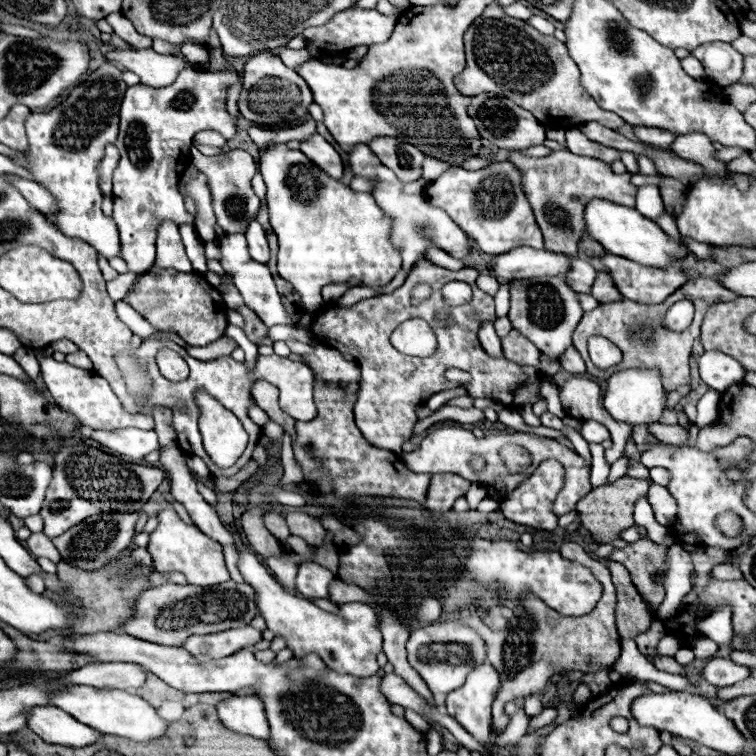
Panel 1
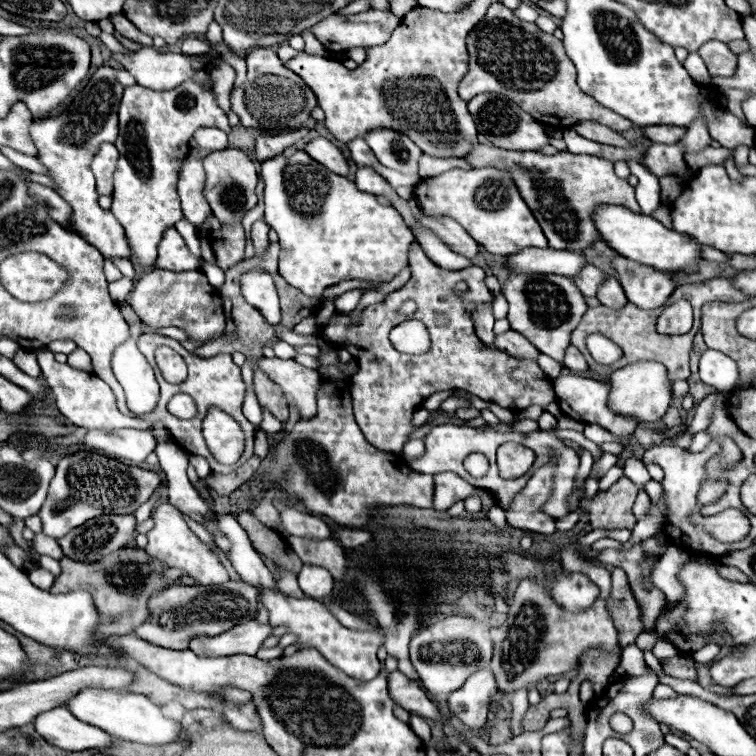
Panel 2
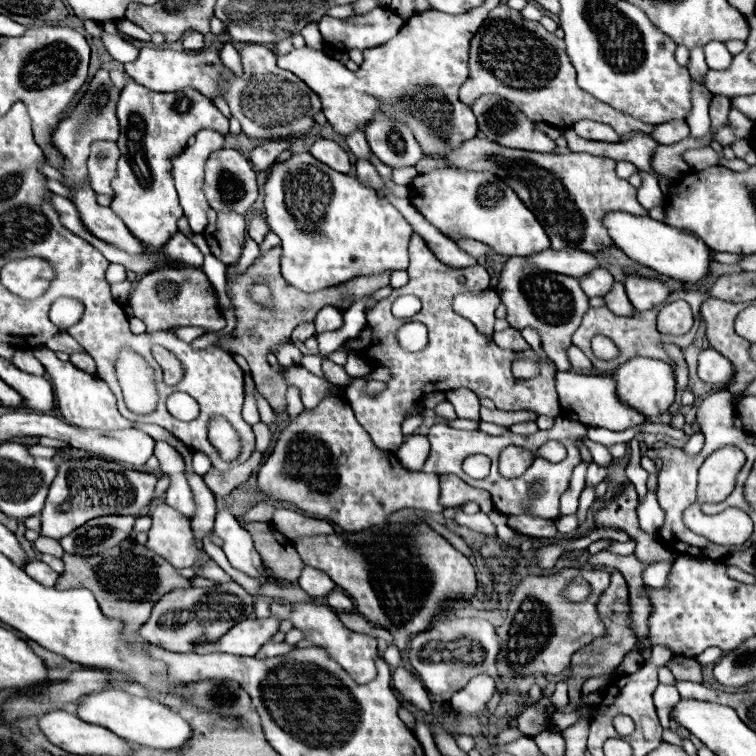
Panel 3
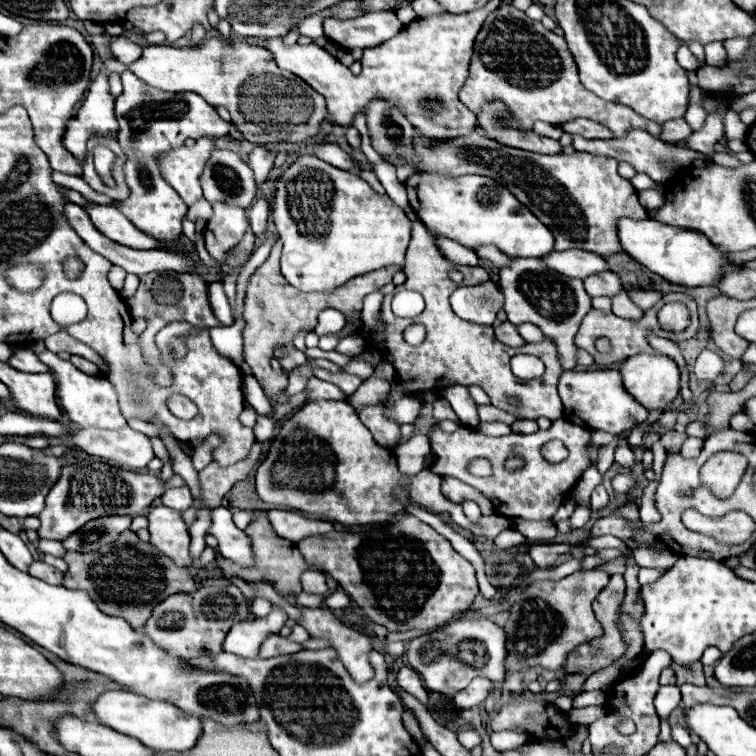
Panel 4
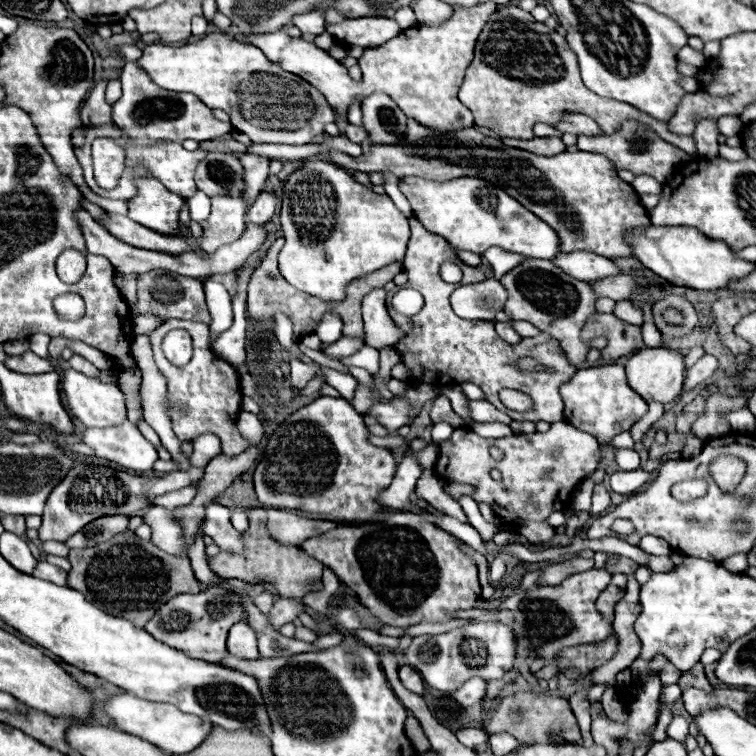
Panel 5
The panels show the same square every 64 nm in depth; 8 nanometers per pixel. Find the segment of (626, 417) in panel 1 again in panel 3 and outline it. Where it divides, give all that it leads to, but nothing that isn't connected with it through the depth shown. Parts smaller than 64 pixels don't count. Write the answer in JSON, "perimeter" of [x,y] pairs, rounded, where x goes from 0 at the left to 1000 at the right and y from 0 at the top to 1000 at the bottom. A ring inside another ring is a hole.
{"perimeter":[[[852,471],[833,474],[815,489],[815,500],[817,500],[820,526],[825,526],[825,532],[831,532],[831,537],[841,537],[854,553],[878,548],[884,542],[884,537],[892,532],[892,524],[894,524],[892,487],[876,476],[852,474]]]}

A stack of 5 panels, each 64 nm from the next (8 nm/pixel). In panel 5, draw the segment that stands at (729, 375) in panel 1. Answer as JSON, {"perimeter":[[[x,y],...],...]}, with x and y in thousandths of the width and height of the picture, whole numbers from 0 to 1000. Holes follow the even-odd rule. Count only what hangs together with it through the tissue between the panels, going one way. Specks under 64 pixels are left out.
{"perimeter":[[[931,468],[913,489],[910,489],[910,497],[907,497],[907,505],[905,505],[905,516],[913,519],[915,513],[921,513],[923,508],[934,505],[937,500],[944,497],[944,492],[950,489],[950,476],[939,468]]]}

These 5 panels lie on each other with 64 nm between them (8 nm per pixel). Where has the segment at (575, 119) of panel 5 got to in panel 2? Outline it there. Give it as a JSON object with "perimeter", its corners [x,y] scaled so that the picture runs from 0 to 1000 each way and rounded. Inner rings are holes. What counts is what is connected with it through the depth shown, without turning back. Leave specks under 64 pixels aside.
{"perimeter":[[[775,159],[775,161],[762,164],[759,172],[762,172],[767,180],[772,180],[772,183],[778,183],[778,185],[786,185],[786,188],[794,188],[794,190],[820,193],[820,196],[831,196],[831,193],[836,193],[825,180],[810,175],[804,167],[791,164],[791,161],[778,161],[778,159]]]}

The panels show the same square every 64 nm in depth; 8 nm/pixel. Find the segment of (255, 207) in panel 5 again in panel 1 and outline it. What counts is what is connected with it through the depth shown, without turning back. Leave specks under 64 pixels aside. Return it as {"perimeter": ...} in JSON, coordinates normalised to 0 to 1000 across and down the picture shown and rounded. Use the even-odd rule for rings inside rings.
{"perimeter":[[[339,291],[328,299],[325,304],[325,315],[328,315],[328,328],[331,328],[331,339],[339,347],[354,347],[357,333],[354,333],[354,317],[352,317],[352,307],[347,302],[347,296],[341,296]]]}

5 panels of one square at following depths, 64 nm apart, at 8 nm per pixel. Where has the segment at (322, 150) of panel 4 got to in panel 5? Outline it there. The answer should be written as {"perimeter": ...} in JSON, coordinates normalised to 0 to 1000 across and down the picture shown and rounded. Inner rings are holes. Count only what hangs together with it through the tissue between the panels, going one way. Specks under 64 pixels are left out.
{"perimeter":[[[540,156],[529,190],[489,190],[489,201],[468,209],[437,201],[434,209],[455,222],[476,228],[516,228],[532,233],[558,233],[566,238],[598,238],[627,233],[669,251],[690,272],[725,294],[743,317],[743,333],[783,331],[804,341],[836,339],[836,325],[825,310],[831,302],[857,299],[857,280],[847,270],[839,249],[820,238],[804,209],[786,201],[743,201],[735,206],[709,206],[704,201],[667,193],[661,183],[646,183],[627,169],[603,175],[574,175]]]}

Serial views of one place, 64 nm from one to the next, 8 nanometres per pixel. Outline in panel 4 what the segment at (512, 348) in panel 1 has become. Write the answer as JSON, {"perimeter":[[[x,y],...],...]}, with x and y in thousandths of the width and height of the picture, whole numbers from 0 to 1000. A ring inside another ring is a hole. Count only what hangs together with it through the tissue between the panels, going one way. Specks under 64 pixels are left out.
{"perimeter":[[[667,426],[667,429],[661,429],[661,431],[656,434],[656,447],[659,447],[661,452],[672,455],[672,458],[690,458],[690,455],[693,455],[693,450],[690,450],[690,444],[685,442],[683,431],[675,429],[675,426]]]}

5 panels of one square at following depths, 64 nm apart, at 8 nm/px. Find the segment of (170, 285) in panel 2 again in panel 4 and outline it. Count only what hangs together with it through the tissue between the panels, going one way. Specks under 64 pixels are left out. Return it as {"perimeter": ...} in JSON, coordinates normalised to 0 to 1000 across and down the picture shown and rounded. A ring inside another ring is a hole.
{"perimeter":[[[198,360],[190,362],[185,368],[185,378],[180,384],[180,389],[175,394],[167,397],[172,415],[177,421],[193,421],[196,423],[196,434],[193,439],[185,442],[185,460],[190,468],[190,476],[204,487],[201,503],[209,511],[225,511],[229,505],[226,491],[212,479],[212,466],[206,460],[206,455],[201,459],[204,444],[212,434],[217,434],[222,426],[251,426],[259,431],[275,431],[283,434],[288,431],[286,418],[280,415],[280,407],[275,402],[275,376],[267,376],[267,368],[262,362],[228,362],[228,360]],[[206,464],[206,466],[205,466]],[[206,470],[206,475],[201,471]]]}

